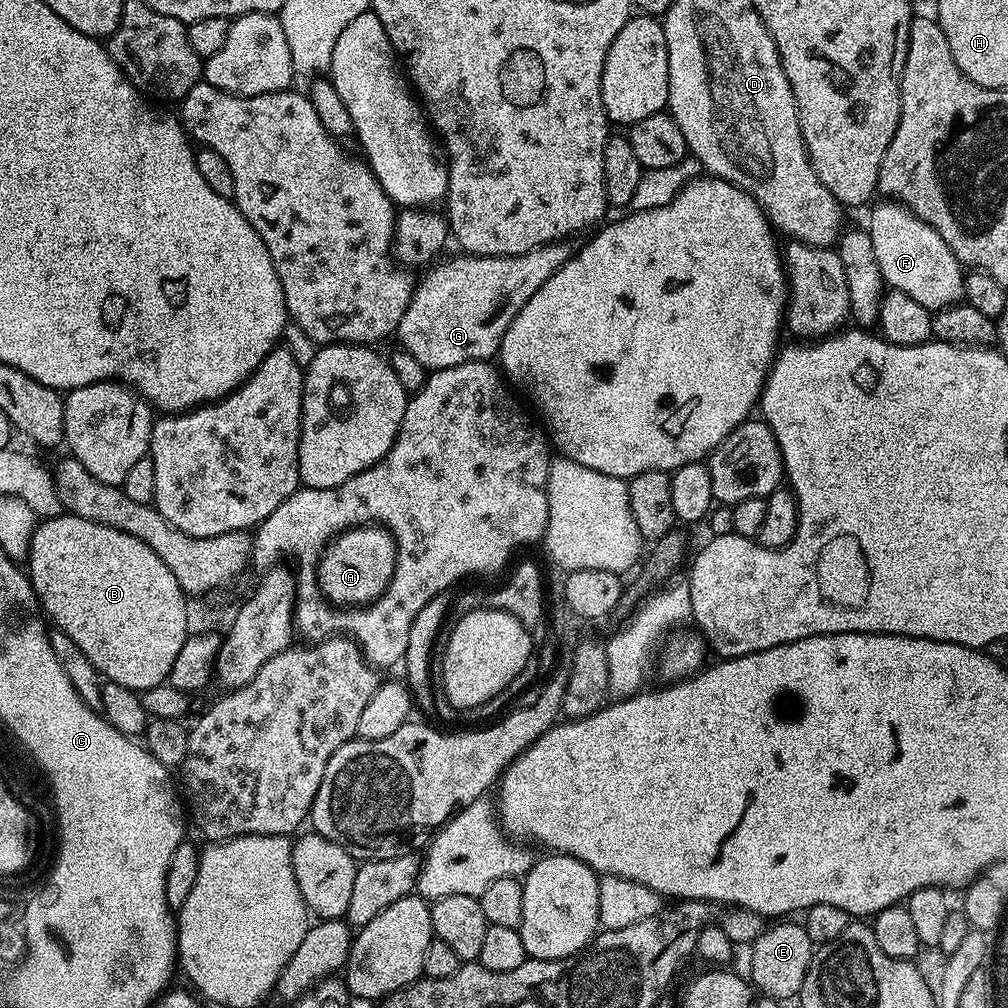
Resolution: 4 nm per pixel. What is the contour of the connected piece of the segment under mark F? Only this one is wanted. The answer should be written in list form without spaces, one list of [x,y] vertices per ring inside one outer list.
[[[880,202],[872,212],[872,217],[866,223],[866,230],[870,234],[870,242],[874,242],[874,258],[878,258],[878,266],[882,270],[882,278],[889,289],[906,294],[914,298],[924,308],[939,310],[948,308],[952,304],[959,304],[964,300],[965,269],[950,246],[942,242],[942,234],[934,230],[926,222],[922,222],[914,213],[896,202]]]

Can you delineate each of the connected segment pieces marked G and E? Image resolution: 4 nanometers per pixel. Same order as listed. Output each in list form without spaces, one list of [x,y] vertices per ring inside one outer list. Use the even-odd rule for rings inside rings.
[[[564,242],[544,244],[540,248],[517,256],[459,254],[460,256],[446,261],[445,264],[437,263],[429,267],[421,280],[419,277],[412,299],[408,301],[396,327],[394,336],[395,339],[400,339],[399,347],[418,358],[418,362],[422,362],[422,366],[427,368],[429,373],[458,366],[462,362],[491,361],[499,353],[502,338],[508,333],[510,322],[520,313],[522,306],[526,306],[526,302],[534,298],[536,291],[568,261],[568,246]]]
[[[776,922],[773,926],[765,927],[764,933],[758,937],[758,939],[752,941],[750,945],[750,951],[752,951],[752,957],[748,960],[748,972],[750,977],[750,983],[757,993],[761,997],[770,1000],[779,1000],[781,1002],[787,1002],[788,999],[799,997],[800,987],[802,982],[806,978],[806,970],[810,970],[810,962],[812,961],[812,953],[814,951],[814,945],[810,934],[806,934],[803,923],[796,922],[796,924],[784,924],[788,922]]]

